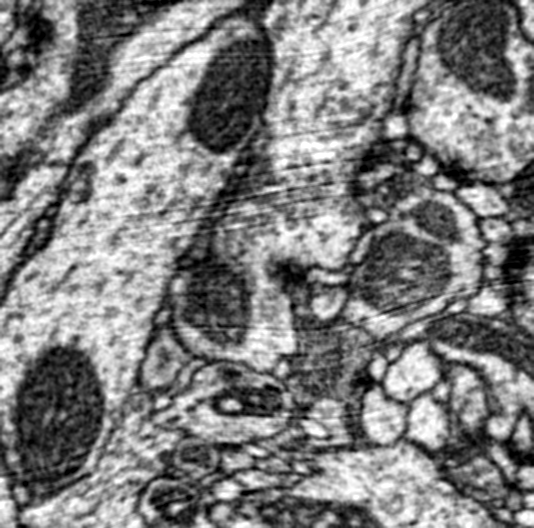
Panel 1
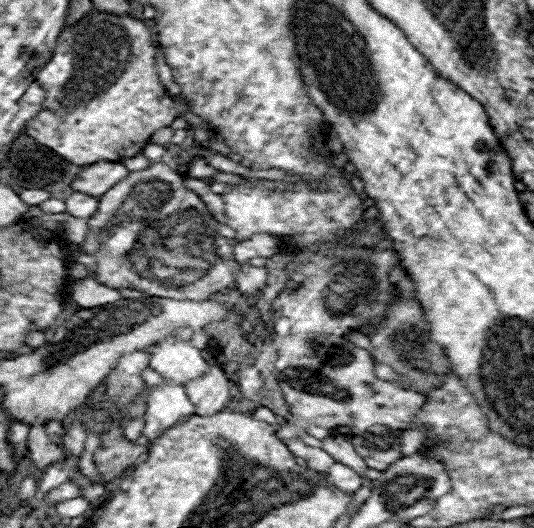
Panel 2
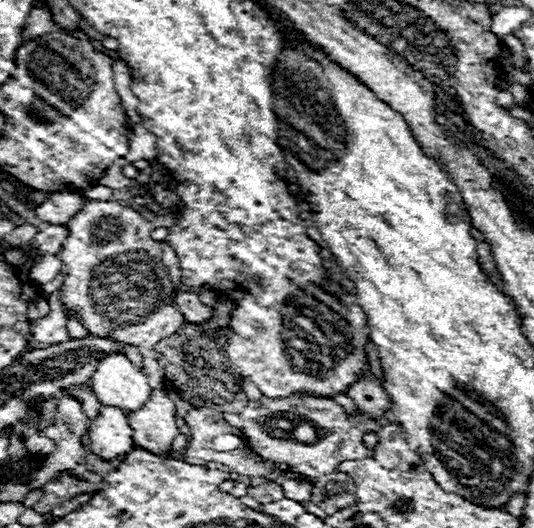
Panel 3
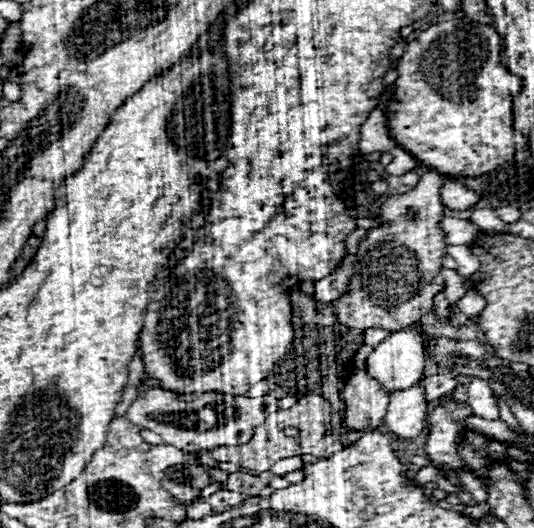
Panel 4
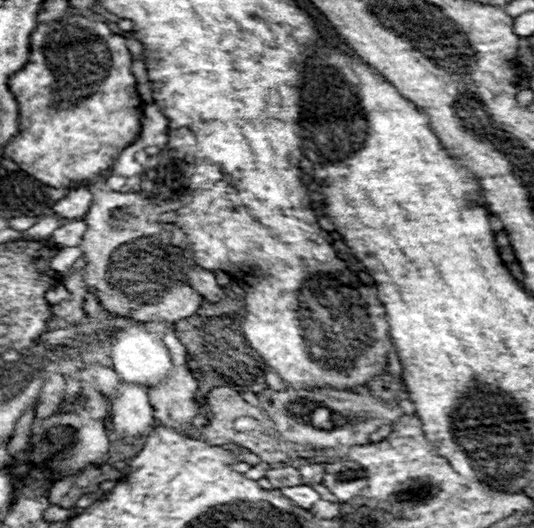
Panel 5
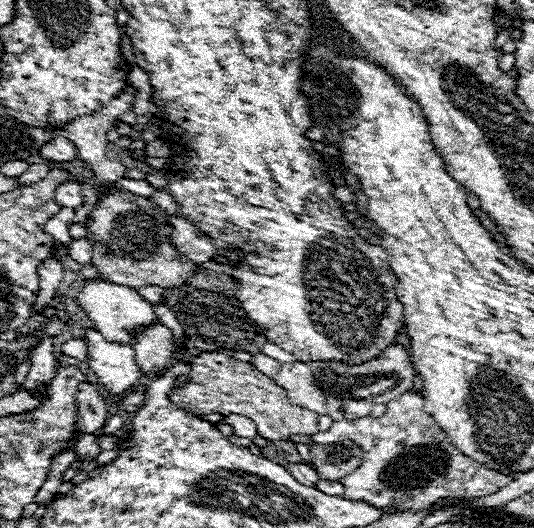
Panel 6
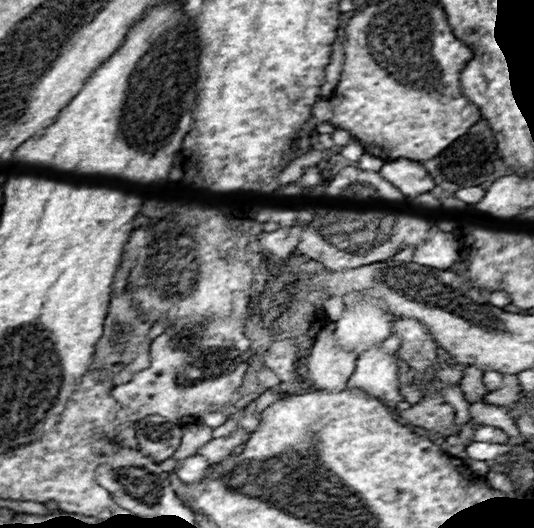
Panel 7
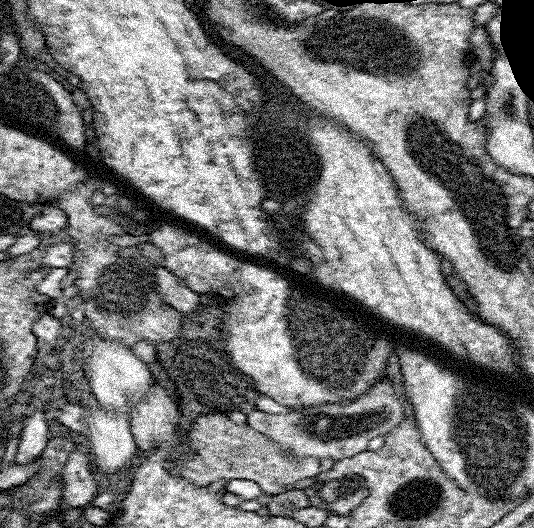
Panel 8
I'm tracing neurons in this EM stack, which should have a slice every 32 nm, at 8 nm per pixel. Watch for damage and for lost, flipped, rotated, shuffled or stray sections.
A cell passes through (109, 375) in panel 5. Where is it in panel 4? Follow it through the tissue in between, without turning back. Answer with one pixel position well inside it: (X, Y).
(433, 387)

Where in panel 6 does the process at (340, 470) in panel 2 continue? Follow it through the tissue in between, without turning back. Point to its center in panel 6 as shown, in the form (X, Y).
(331, 490)

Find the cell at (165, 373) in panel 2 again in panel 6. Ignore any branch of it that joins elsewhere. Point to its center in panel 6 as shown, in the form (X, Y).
(119, 314)

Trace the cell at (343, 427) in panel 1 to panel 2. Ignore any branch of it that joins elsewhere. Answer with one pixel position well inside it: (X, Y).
(250, 382)

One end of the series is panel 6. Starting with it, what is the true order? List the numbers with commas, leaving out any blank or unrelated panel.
6, 8, 4, 5, 3, 1, 7, 2

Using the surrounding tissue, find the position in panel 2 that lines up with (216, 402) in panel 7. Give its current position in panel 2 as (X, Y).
(313, 414)

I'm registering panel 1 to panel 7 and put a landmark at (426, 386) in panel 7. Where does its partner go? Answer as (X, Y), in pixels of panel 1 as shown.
(475, 442)

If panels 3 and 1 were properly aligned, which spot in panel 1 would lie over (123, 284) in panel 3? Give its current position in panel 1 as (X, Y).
(412, 269)

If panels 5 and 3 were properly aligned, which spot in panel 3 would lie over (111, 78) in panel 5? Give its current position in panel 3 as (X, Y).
(95, 93)

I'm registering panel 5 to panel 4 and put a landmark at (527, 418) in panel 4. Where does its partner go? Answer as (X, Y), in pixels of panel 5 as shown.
(8, 416)

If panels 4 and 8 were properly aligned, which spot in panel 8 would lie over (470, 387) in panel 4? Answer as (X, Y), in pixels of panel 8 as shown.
(45, 425)

